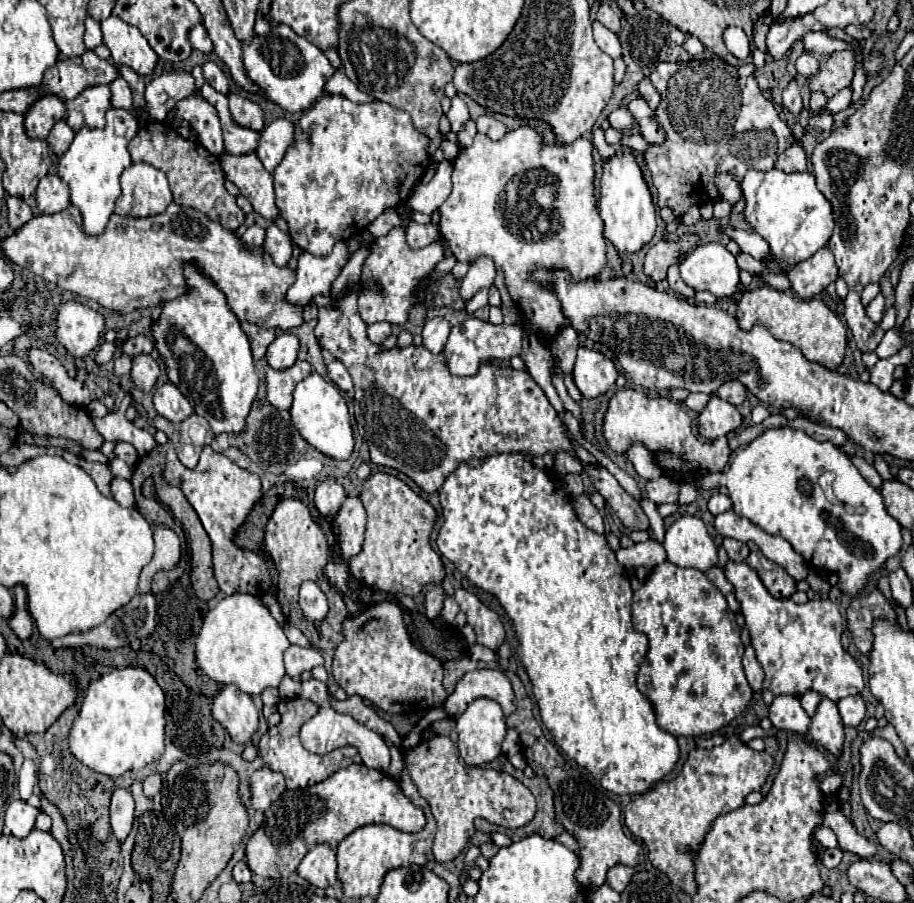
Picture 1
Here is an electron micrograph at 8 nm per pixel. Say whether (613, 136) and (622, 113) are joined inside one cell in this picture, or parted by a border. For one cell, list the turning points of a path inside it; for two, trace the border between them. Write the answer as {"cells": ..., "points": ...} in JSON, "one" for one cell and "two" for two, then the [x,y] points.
{"cells":"two","points":[[611,126],[614,129],[617,129],[621,132],[628,131],[631,129],[635,129],[636,131],[641,130]]}

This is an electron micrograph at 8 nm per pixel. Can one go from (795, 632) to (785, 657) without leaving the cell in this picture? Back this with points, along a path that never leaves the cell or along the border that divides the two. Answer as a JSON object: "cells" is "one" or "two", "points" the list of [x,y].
{"cells":"one","points":[[791,645]]}

